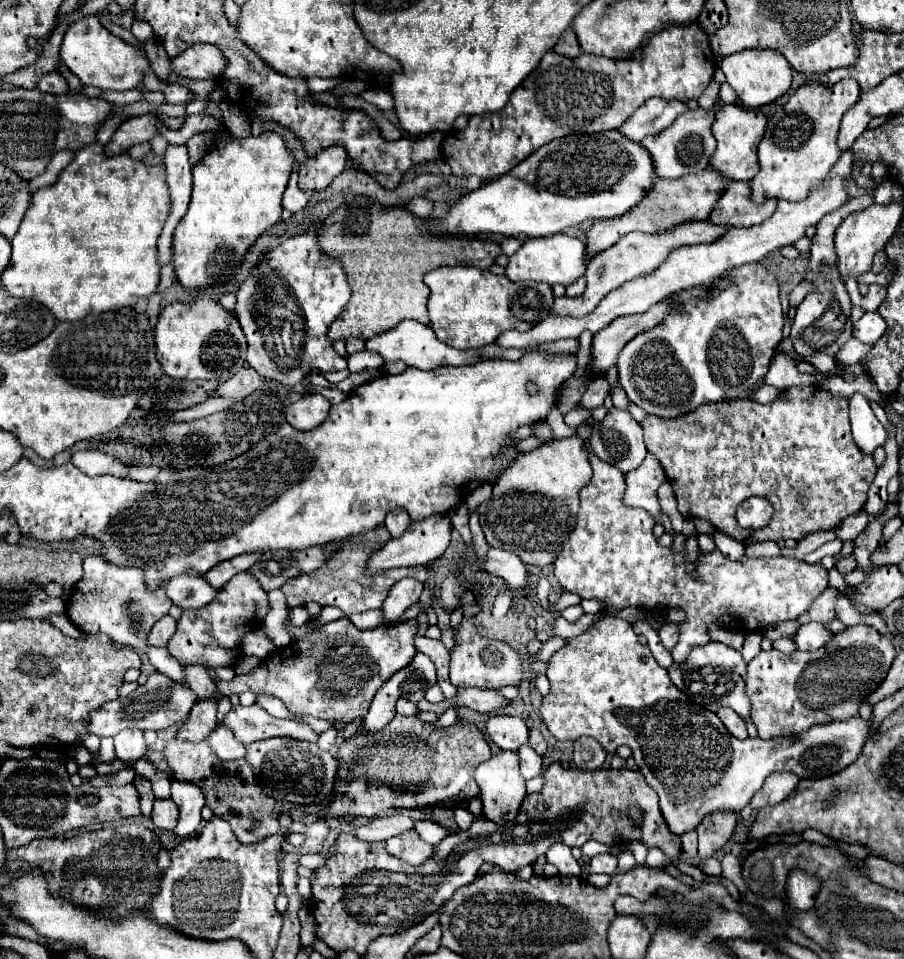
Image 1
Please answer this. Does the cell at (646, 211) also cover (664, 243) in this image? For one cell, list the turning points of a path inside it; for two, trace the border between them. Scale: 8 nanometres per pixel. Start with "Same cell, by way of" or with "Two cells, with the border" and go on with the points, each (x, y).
Two cells, with the border (606, 250), (631, 232), (655, 235), (656, 233), (663, 233), (673, 229), (674, 225), (686, 224), (688, 221), (708, 220)

